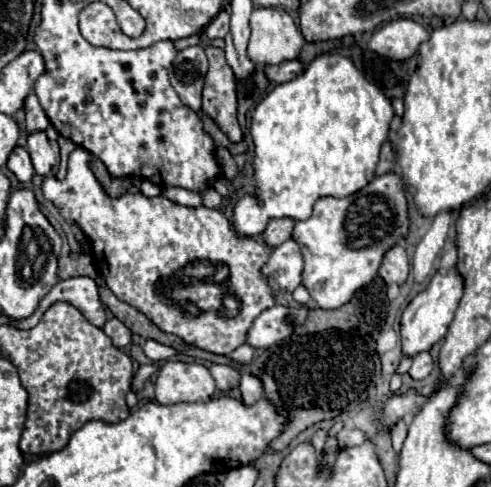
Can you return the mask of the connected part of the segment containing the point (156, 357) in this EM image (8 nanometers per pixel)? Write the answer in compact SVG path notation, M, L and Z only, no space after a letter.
M146 340L146 344L144 344L144 354L146 354L152 362L162 362L162 360L170 360L170 358L176 354L176 350L170 348L170 346L164 346L164 344L156 342L156 340Z

